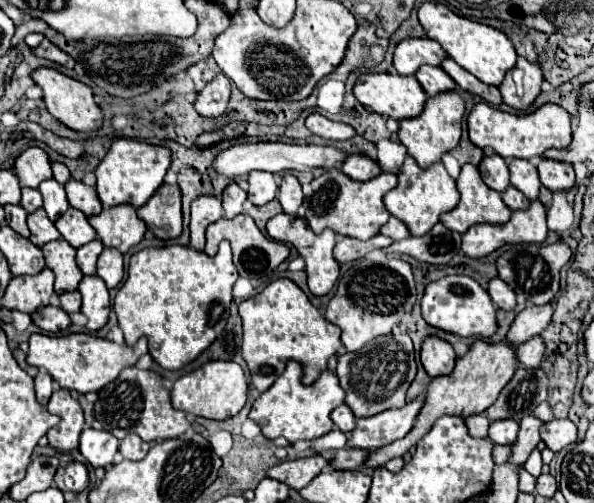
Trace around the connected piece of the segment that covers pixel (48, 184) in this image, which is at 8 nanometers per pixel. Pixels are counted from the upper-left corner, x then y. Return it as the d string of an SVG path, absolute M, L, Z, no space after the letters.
M48 178L44 180L38 190L42 192L42 198L44 198L44 210L48 212L48 218L52 222L58 220L58 216L62 216L70 204L68 204L68 198L66 198L66 190L60 182L56 182L54 178Z

